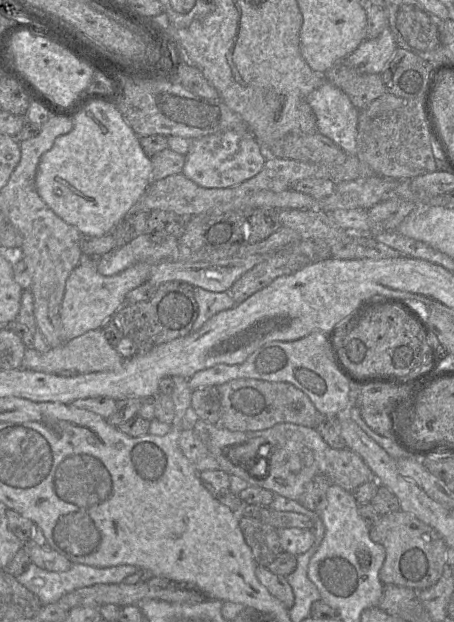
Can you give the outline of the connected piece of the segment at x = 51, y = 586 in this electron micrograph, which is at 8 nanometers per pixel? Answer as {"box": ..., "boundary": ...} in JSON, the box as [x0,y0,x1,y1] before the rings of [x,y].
{"box":[18,563,139,606],"boundary":[[[31,563],[18,581],[33,592],[43,606],[57,603],[64,595],[95,584],[117,584],[139,570],[133,565],[98,568],[85,564],[73,564],[64,572],[51,572]]]}

